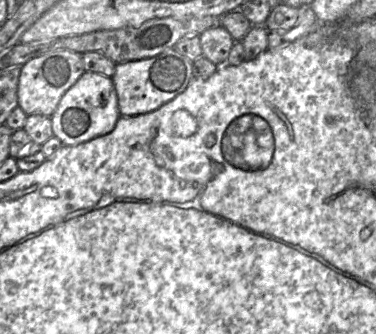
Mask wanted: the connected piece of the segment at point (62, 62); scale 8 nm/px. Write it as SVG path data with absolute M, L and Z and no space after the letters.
M57 50L25 63L20 72L17 97L18 107L27 116L51 117L67 90L85 73L82 54L69 50Z

